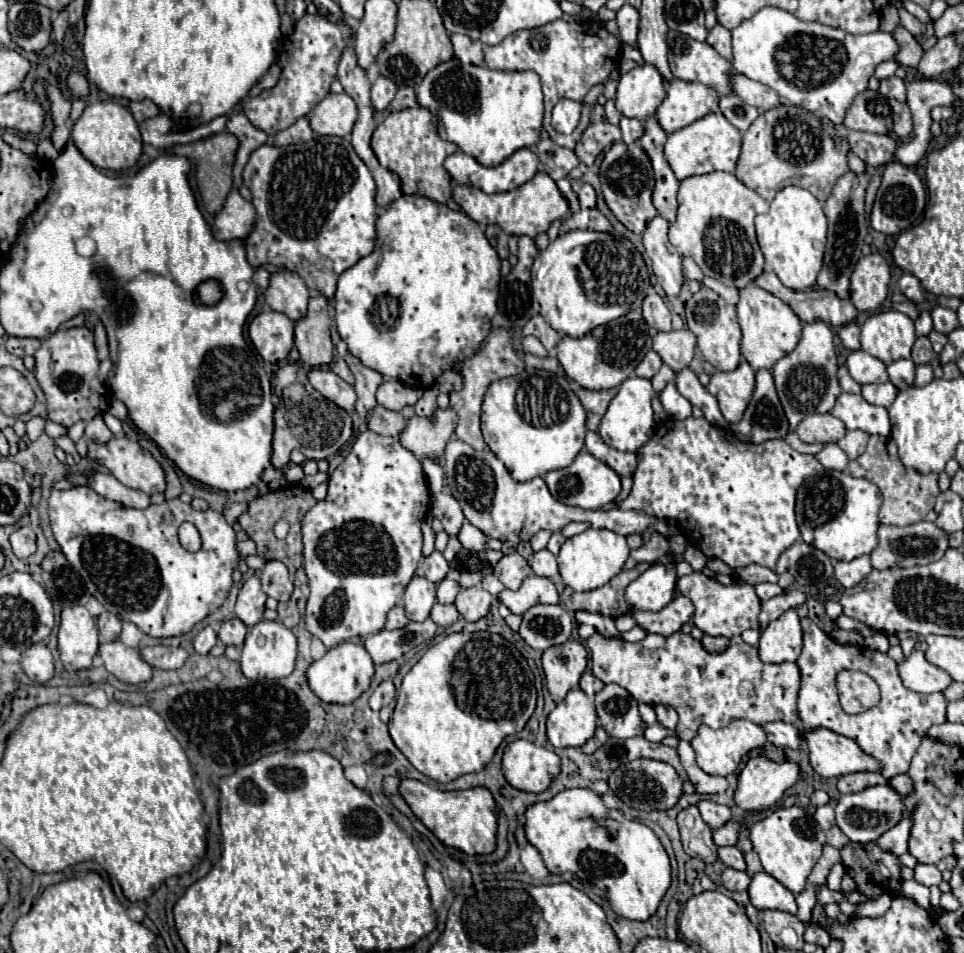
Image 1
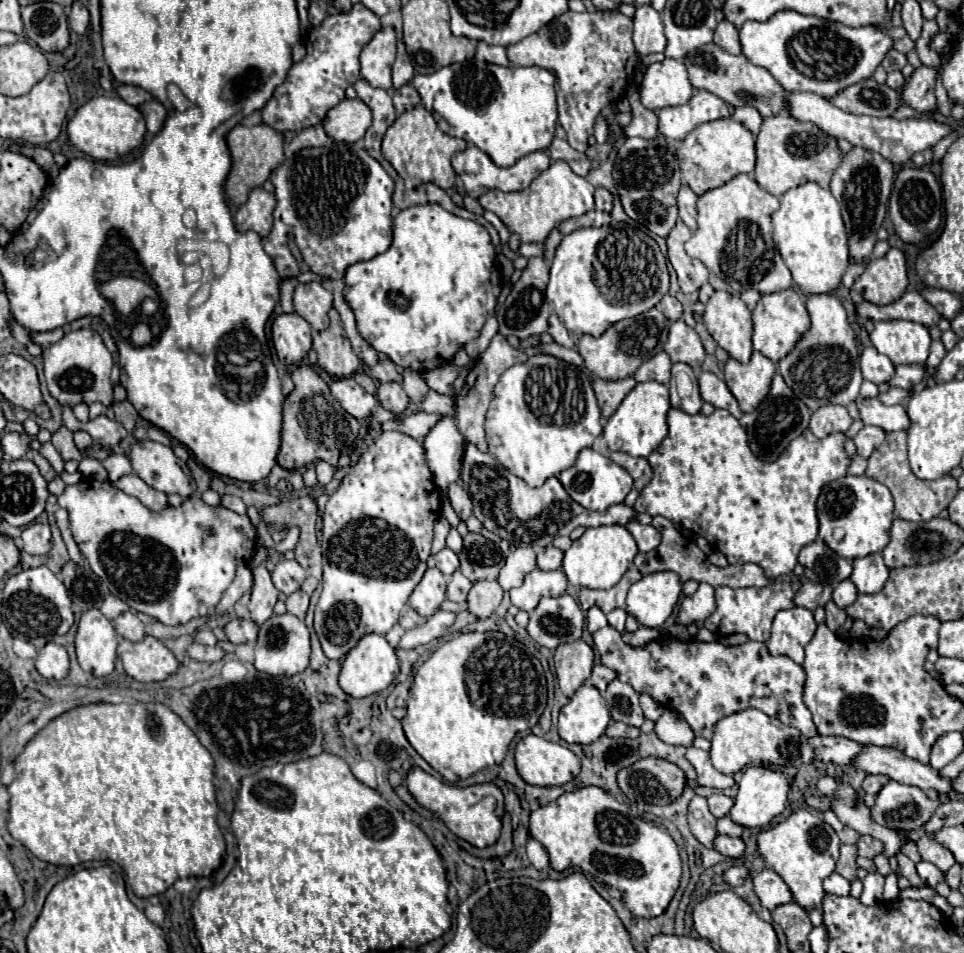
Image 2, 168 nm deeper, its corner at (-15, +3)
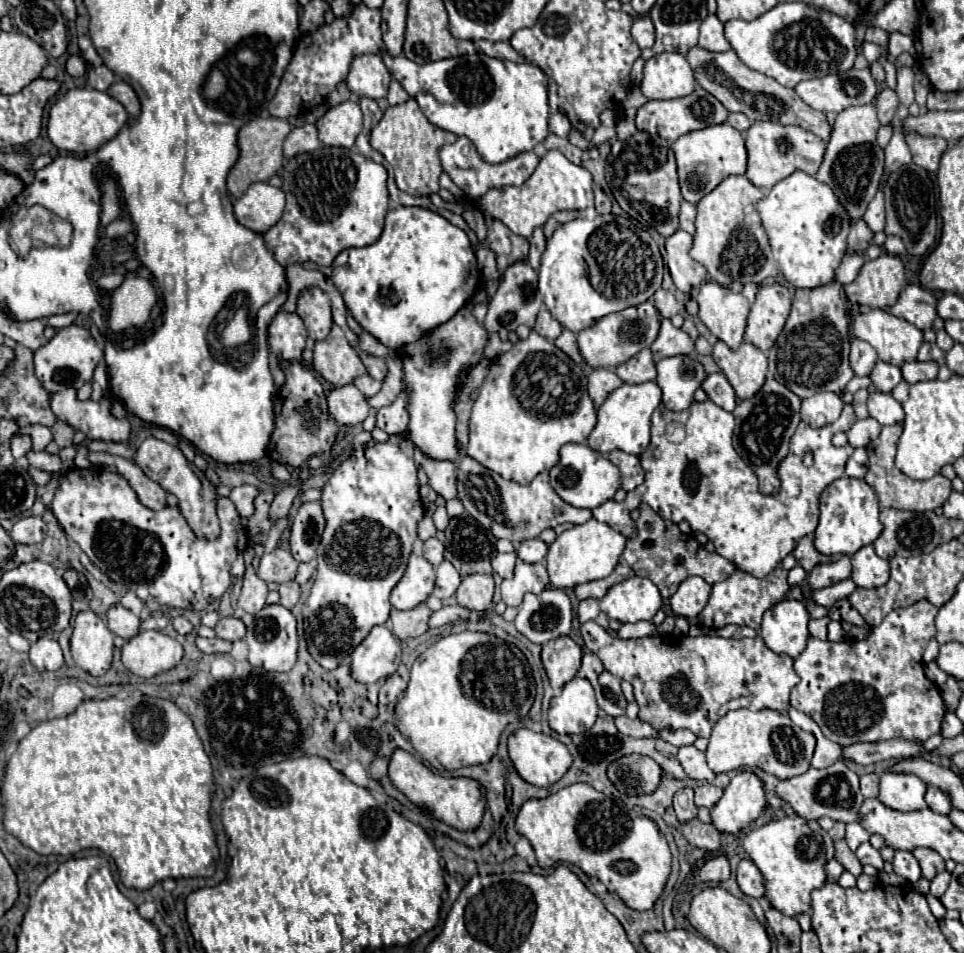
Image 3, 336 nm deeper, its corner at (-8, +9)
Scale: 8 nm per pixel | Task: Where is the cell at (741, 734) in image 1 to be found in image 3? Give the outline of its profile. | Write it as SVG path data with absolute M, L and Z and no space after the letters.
M739 708L727 712L715 722L707 746L707 764L715 774L749 766L749 768L761 768L785 780L799 776L811 768L813 750L815 750L813 734L795 726L789 716L777 714L775 710L767 708L759 712L753 712L749 708Z

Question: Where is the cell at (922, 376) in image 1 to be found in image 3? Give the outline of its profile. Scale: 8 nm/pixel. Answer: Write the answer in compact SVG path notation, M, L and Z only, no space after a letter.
M859 390L853 394L853 408L855 408L855 414L857 418L867 418L867 410L865 410L865 402L867 402L867 396L869 392L867 390Z

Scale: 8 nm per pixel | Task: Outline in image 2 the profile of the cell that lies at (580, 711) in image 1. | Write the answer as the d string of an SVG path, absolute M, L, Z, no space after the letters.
M582 684L570 702L560 710L558 734L566 742L590 744L598 740L610 720L610 710L592 684Z

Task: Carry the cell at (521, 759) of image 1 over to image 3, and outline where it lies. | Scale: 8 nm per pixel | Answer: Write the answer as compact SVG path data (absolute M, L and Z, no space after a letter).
M519 728L509 736L509 758L523 780L527 780L529 784L535 784L535 786L545 786L545 788L555 784L569 770L569 766L573 762L567 746L563 742L555 740L553 736L537 734L527 728Z

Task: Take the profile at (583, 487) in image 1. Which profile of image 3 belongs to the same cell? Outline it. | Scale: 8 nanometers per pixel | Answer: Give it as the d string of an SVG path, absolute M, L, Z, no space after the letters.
M565 444L561 448L559 464L551 468L551 486L571 506L593 510L599 504L611 500L621 488L621 472L607 456L599 454L587 444Z

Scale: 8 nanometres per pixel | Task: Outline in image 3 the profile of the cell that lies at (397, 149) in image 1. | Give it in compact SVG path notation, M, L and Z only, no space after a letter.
M409 98L403 104L389 106L381 118L381 122L371 130L371 146L385 156L395 172L395 182L403 192L427 196L439 190L439 176L443 172L439 150L445 144L453 144L457 140L455 134L433 126L425 114L421 112L415 98Z

